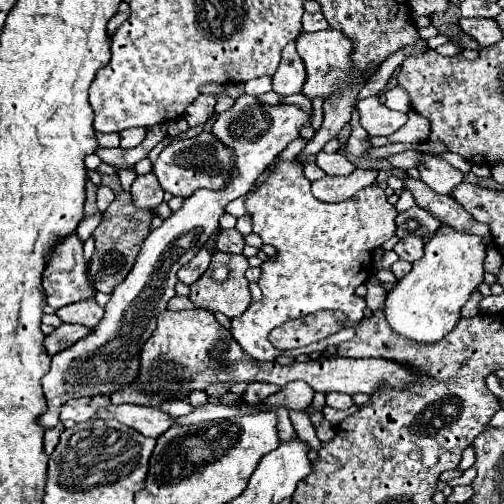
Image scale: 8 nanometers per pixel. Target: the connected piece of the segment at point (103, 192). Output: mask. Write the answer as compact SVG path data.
M101 185L101 187L97 189L97 207L99 207L101 213L109 207L109 203L111 203L113 199L115 199L115 195L113 195L113 191L111 191L109 187Z

